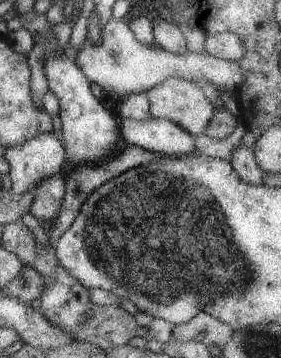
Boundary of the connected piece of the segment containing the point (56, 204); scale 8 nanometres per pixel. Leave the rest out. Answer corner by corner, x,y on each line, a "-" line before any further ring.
64,172
44,178
38,186
34,186
34,202
30,212
42,222
54,222
60,214
62,198
64,198
65,176

